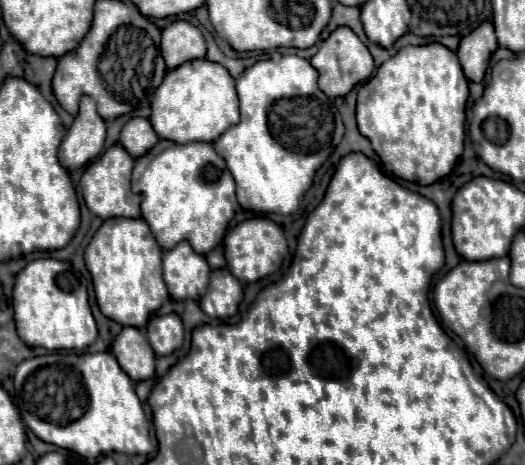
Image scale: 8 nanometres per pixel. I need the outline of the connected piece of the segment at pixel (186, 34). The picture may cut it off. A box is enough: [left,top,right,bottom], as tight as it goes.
[160,20,206,70]

